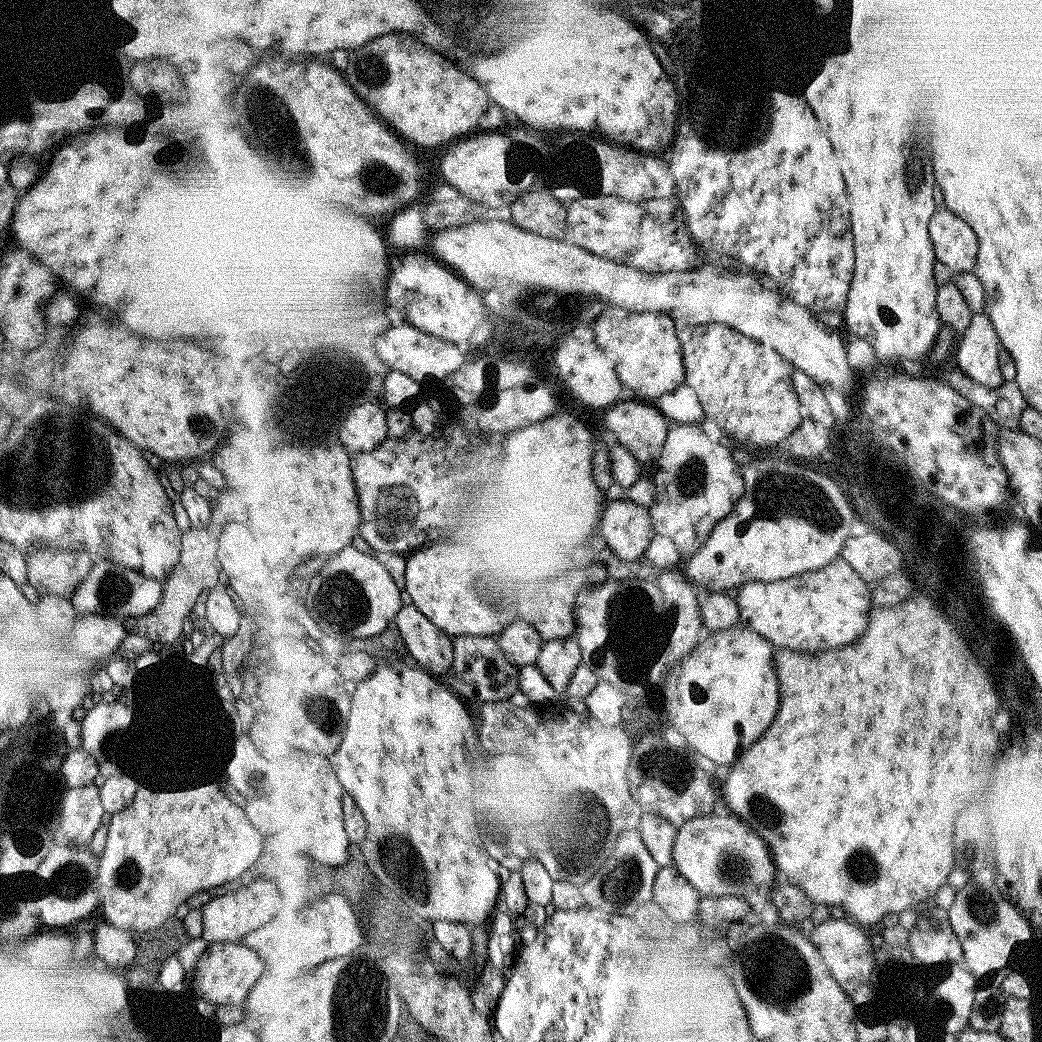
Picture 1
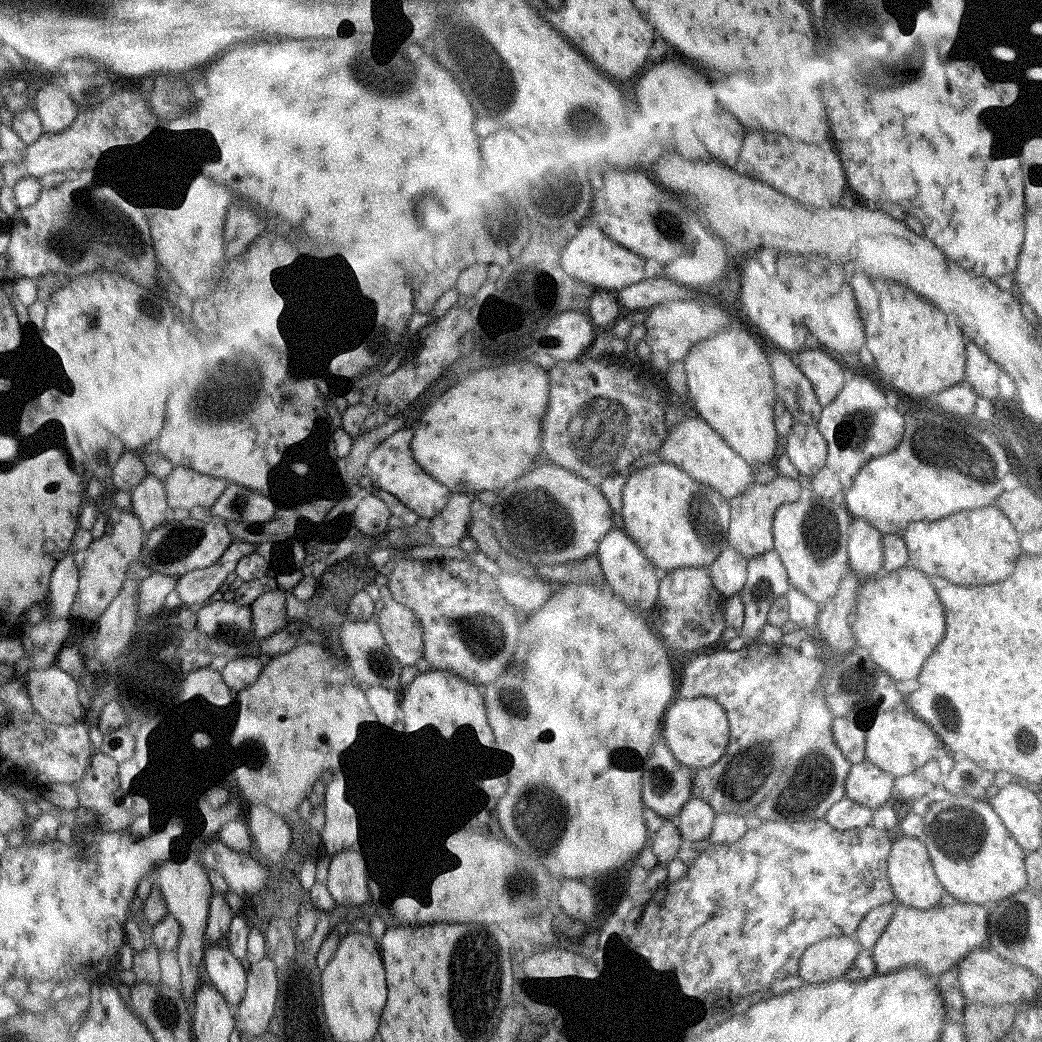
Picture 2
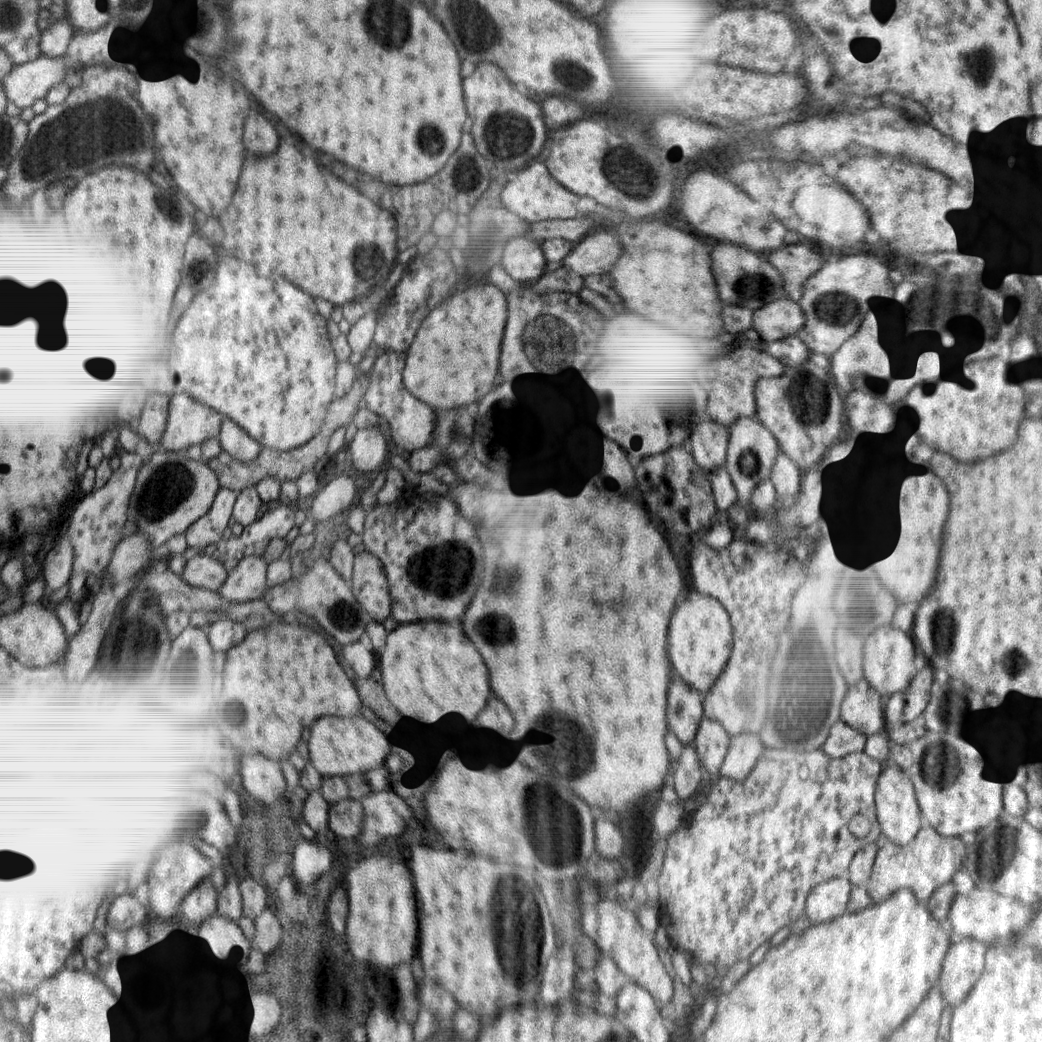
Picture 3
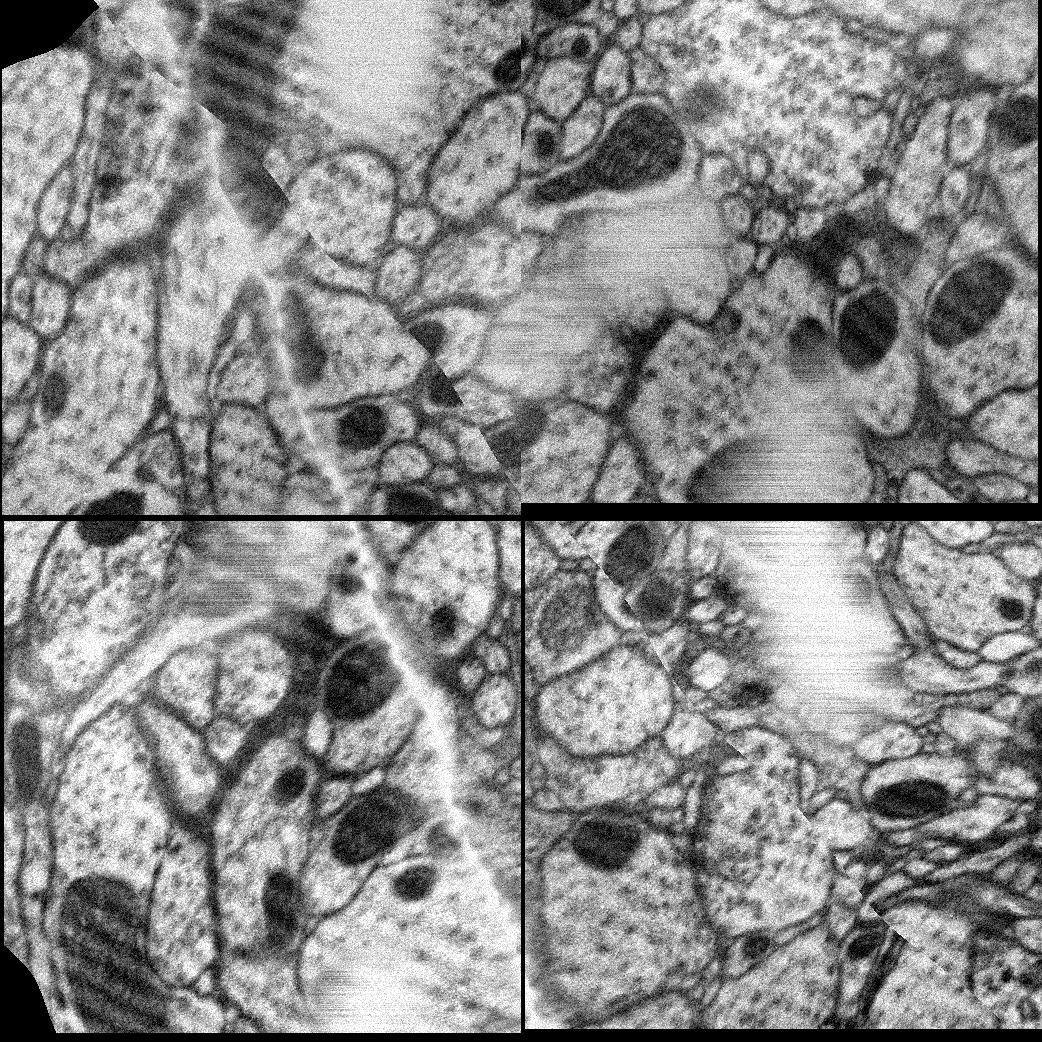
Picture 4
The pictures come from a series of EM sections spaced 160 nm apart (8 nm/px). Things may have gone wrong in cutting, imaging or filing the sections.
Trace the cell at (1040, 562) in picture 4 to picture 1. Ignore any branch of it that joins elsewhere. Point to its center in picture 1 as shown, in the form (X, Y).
(118, 948)

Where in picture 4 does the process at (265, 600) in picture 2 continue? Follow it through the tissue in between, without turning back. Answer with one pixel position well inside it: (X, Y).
(926, 672)

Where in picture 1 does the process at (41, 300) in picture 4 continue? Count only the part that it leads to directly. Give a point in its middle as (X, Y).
(977, 354)

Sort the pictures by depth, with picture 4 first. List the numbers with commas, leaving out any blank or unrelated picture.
4, 3, 2, 1

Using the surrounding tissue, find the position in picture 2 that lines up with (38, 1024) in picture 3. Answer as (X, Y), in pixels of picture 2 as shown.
(82, 1041)

